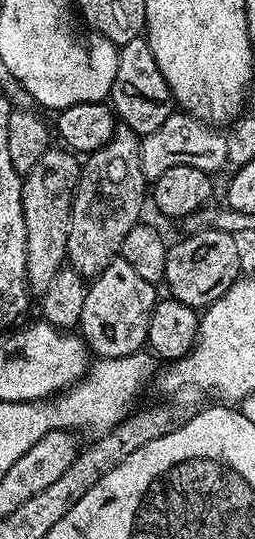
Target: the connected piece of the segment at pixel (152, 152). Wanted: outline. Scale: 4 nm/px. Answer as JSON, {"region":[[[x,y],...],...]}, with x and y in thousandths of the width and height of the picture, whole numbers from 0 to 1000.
{"region":[[[714,204],[675,206],[663,219],[647,219],[643,230],[600,241],[600,249],[557,254],[553,273],[561,276],[561,321],[584,338],[604,338],[647,323],[675,308],[773,308],[773,315],[816,323],[843,323],[859,310],[890,304],[890,256],[855,236],[804,230],[765,215],[741,215]]]}

